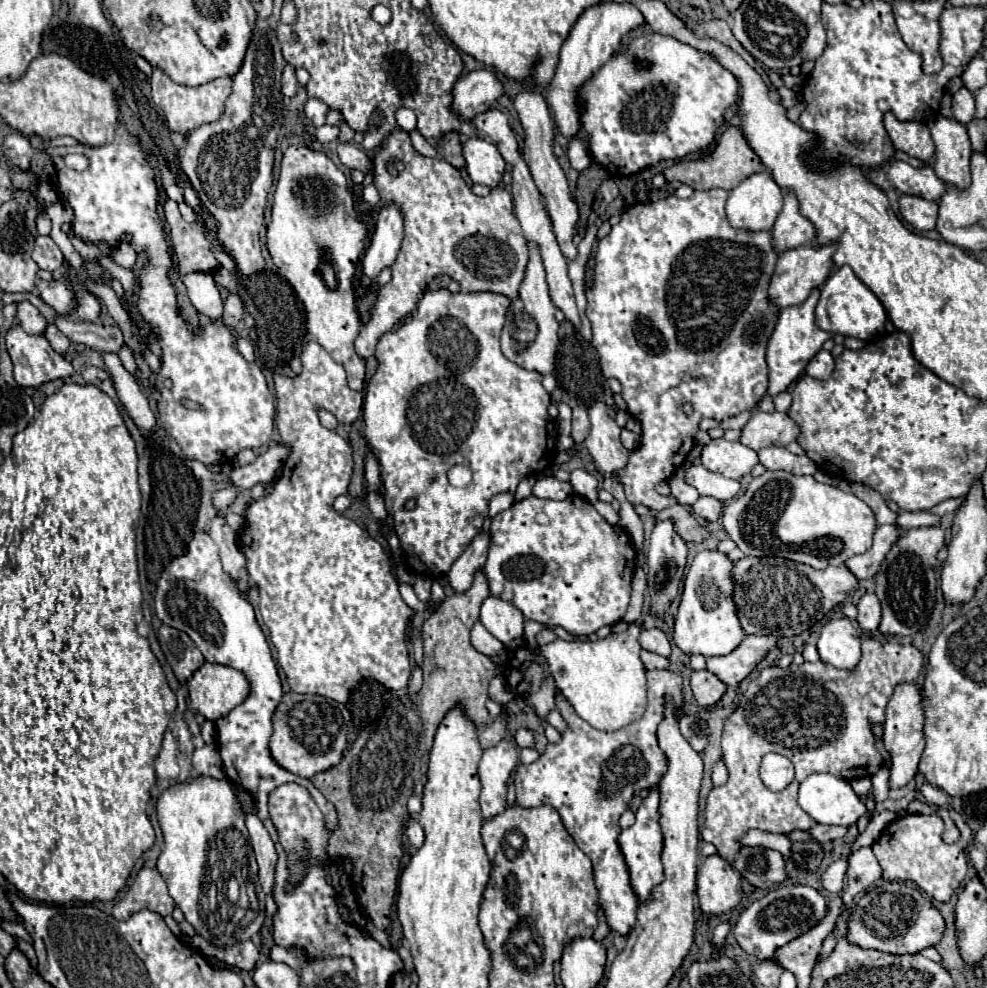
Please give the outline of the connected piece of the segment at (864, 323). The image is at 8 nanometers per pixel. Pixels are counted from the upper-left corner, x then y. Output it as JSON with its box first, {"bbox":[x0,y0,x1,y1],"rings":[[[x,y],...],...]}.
{"bbox":[815,266,887,340],"rings":[[[841,266],[821,286],[821,298],[817,302],[815,318],[817,318],[817,326],[821,326],[827,332],[869,340],[871,336],[883,330],[887,312],[879,302],[879,298],[873,292],[867,292],[867,286],[855,276],[851,266]]]}

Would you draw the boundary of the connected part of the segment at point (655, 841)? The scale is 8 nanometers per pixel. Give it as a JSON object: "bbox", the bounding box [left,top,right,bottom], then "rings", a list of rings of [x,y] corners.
{"bbox":[619,788,663,902],"rings":[[[653,788],[649,796],[643,800],[643,804],[639,806],[635,824],[619,834],[619,850],[625,858],[635,896],[639,898],[639,902],[651,900],[651,890],[663,882],[663,864],[661,864],[663,832],[659,824],[659,790],[657,788]]]}

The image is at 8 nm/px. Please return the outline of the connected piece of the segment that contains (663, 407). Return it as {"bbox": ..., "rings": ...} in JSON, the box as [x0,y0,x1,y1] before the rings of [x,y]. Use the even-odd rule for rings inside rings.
{"bbox":[587,188,779,510],"rings":[[[715,188],[715,190],[707,190],[707,192],[695,192],[687,200],[681,200],[675,194],[671,194],[671,196],[663,198],[663,200],[657,200],[657,202],[633,204],[633,206],[629,206],[621,214],[619,224],[615,224],[611,228],[611,232],[603,240],[599,240],[599,246],[597,246],[595,280],[593,280],[593,288],[587,290],[587,300],[589,300],[587,318],[591,320],[591,326],[593,326],[593,346],[599,352],[599,364],[601,364],[601,370],[603,370],[605,378],[617,378],[621,382],[621,386],[623,386],[621,396],[627,402],[627,410],[641,424],[641,444],[639,444],[639,448],[635,452],[629,454],[627,466],[617,474],[617,478],[621,480],[621,484],[625,488],[625,496],[627,496],[627,500],[631,504],[643,504],[643,506],[653,508],[653,510],[663,510],[663,508],[675,504],[677,500],[671,500],[671,496],[657,494],[655,486],[659,482],[663,482],[663,480],[669,480],[675,474],[675,470],[685,462],[687,454],[693,448],[693,436],[699,432],[699,422],[703,418],[725,420],[725,418],[735,416],[735,414],[739,414],[743,410],[753,410],[759,404],[759,400],[767,394],[769,368],[767,368],[767,362],[765,362],[765,352],[767,352],[769,336],[773,334],[775,322],[779,318],[779,308],[771,302],[771,298],[767,294],[767,288],[769,288],[769,280],[771,280],[775,264],[777,264],[777,252],[773,248],[771,232],[751,232],[751,230],[733,228],[729,224],[727,214],[725,214],[727,198],[729,198],[727,190]],[[639,320],[647,322],[653,328],[657,328],[657,332],[661,336],[661,342],[663,342],[663,350],[651,352],[645,344],[639,342],[639,336],[637,336]],[[685,402],[691,404],[691,408],[693,408],[691,414],[685,414],[681,410],[681,406]]]}

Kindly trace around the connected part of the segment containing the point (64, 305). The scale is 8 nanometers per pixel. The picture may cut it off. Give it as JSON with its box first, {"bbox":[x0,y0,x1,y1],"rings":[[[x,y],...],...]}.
{"bbox":[37,280,77,316],"rings":[[[39,280],[37,282],[37,292],[39,292],[41,300],[45,304],[49,304],[61,316],[73,314],[73,310],[77,308],[77,296],[65,282],[59,282],[59,280],[51,280],[51,282]]]}

